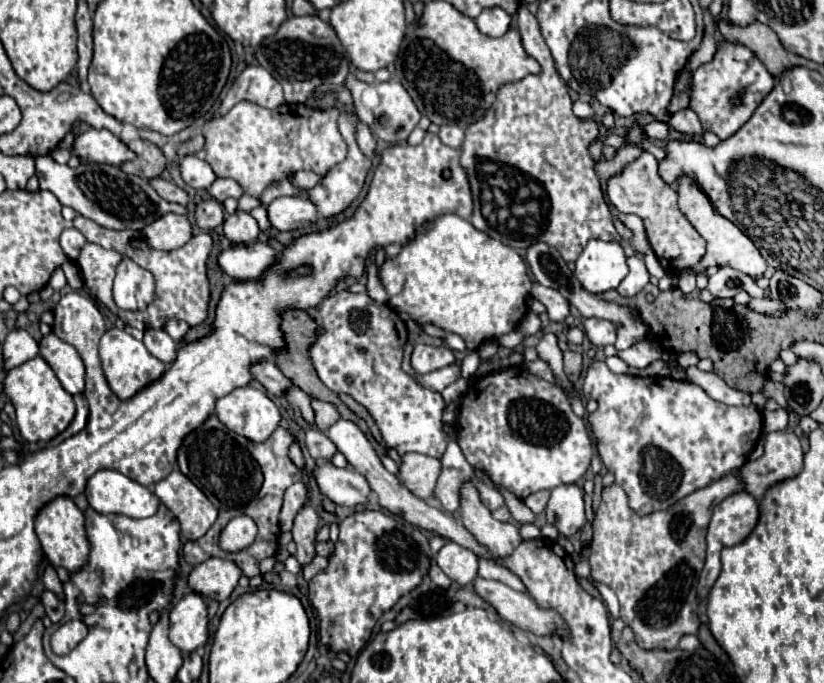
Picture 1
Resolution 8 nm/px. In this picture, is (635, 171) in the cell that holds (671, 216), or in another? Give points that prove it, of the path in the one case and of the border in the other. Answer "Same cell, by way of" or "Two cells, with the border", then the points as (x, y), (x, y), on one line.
Same cell, by way of (657, 218)

